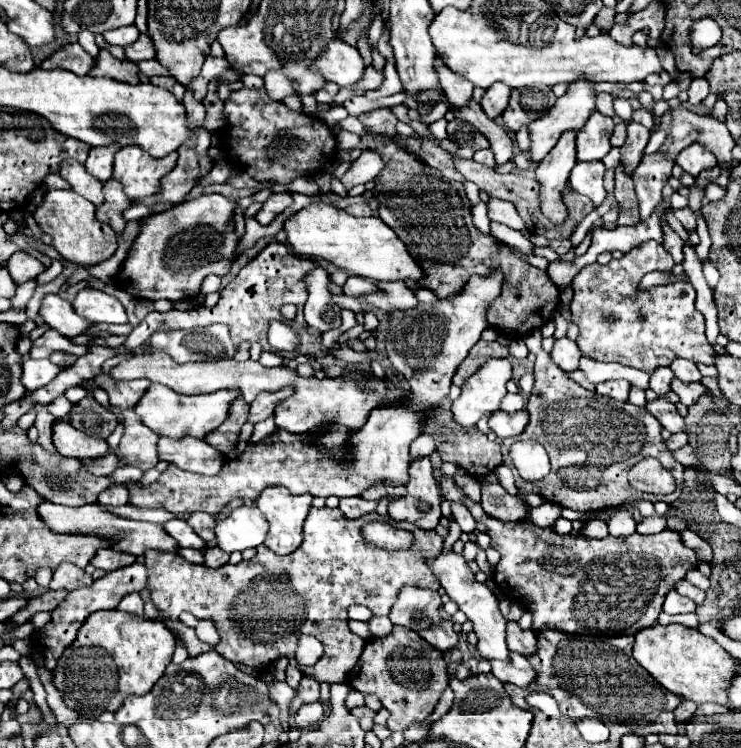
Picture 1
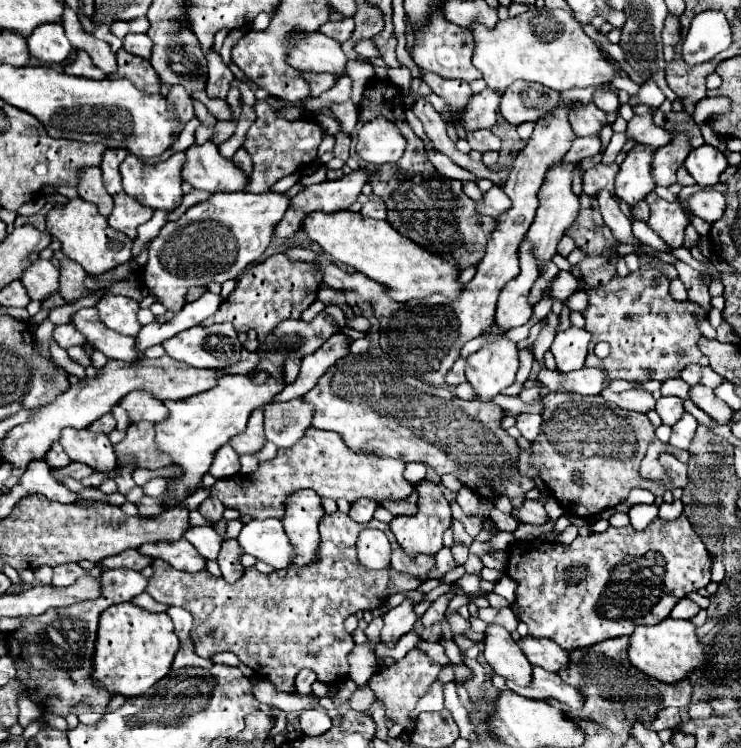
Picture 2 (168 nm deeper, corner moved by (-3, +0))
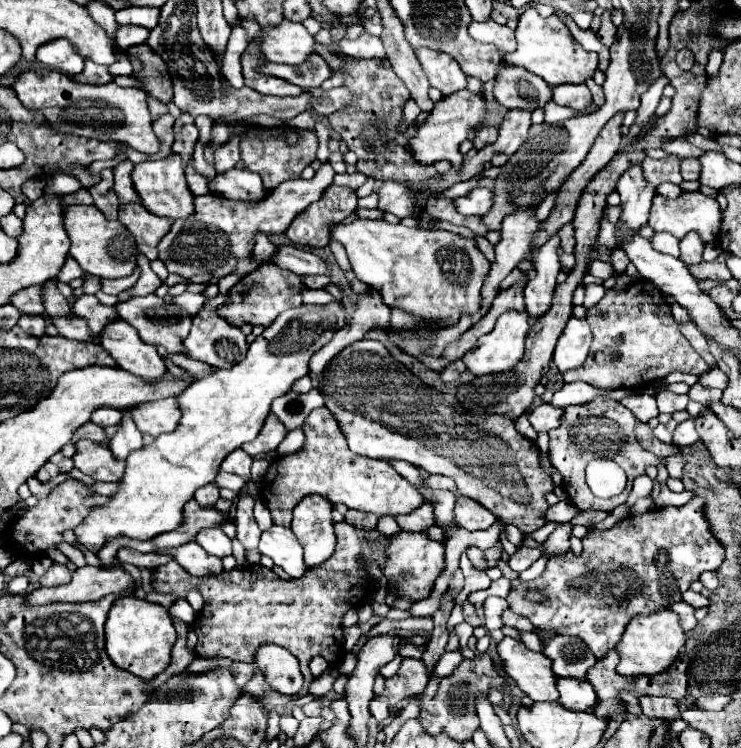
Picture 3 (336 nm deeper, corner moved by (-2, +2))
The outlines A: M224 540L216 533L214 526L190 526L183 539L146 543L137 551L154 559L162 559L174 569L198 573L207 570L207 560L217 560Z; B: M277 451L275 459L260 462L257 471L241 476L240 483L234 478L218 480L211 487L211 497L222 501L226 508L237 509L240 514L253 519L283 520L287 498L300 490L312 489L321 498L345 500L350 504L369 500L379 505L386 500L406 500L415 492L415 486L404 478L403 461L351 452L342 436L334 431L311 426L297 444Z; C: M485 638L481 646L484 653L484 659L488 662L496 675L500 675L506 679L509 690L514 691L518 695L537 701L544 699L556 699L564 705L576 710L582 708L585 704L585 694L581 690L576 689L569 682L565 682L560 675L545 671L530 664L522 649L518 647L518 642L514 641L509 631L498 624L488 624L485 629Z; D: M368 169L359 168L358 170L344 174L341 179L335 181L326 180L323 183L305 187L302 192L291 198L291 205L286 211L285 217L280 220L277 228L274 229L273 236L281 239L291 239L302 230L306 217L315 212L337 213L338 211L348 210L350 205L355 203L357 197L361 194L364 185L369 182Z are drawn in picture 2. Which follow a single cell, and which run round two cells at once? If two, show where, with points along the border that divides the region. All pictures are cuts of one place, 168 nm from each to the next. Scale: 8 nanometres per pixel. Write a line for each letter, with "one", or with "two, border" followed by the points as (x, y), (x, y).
A: two, border (183, 538), (195, 548), (206, 560)
B: one
C: two, border (533, 666), (530, 684), (518, 685), (512, 680), (506, 680)
D: one

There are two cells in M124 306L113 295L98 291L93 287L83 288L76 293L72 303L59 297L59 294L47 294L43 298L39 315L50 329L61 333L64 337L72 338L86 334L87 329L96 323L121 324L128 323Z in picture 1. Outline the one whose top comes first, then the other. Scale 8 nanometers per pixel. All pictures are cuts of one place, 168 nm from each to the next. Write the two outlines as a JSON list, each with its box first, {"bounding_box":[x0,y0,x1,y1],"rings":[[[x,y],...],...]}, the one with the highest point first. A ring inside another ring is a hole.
[{"bounding_box":[72,287,128,323],"rings":[[[93,287],[83,288],[76,293],[72,308],[83,320],[92,323],[128,323],[124,306],[113,295]]]},{"bounding_box":[38,294,94,338],"rings":[[[59,294],[45,295],[38,314],[50,329],[67,338],[86,334],[87,329],[94,325],[91,321],[83,320],[83,317],[77,315],[72,308],[72,303],[59,297]]]}]

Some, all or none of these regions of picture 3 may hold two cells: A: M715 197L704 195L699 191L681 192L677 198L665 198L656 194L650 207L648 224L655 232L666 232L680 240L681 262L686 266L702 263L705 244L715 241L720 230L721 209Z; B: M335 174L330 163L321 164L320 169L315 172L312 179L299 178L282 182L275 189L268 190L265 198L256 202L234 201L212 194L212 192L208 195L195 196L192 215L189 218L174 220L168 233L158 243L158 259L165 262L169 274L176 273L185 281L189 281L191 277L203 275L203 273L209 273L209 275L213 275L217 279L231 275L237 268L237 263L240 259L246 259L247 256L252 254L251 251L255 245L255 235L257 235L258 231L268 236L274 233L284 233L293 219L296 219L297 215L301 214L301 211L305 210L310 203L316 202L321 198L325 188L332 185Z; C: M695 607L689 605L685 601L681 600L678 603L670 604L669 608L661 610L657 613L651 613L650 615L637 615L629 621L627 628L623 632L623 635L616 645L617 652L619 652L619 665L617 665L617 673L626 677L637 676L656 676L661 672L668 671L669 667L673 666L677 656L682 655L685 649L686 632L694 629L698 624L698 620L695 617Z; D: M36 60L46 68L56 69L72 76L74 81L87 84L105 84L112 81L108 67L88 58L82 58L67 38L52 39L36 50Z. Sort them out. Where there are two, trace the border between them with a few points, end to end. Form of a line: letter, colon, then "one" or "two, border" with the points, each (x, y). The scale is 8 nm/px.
A: two, border (679, 239), (690, 231), (694, 231), (705, 243)
B: one
C: two, border (668, 608), (677, 616), (680, 626), (685, 632)
D: two, border (84, 58), (83, 68), (80, 72), (71, 75)

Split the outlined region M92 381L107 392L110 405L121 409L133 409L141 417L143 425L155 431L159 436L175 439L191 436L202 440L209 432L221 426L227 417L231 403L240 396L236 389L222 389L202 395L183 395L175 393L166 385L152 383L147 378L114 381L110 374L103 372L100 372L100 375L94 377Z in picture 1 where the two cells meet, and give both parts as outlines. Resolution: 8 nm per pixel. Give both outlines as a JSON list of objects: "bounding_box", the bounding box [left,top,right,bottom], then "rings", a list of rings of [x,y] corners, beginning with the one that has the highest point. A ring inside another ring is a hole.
[{"bounding_box":[92,372,152,409],"rings":[[[100,372],[100,375],[94,377],[92,381],[107,392],[110,405],[121,409],[132,409],[152,384],[152,381],[148,381],[147,378],[114,381],[110,374],[103,372]]]},{"bounding_box":[132,383,240,440],"rings":[[[152,383],[132,409],[141,417],[143,425],[155,431],[159,436],[175,439],[191,436],[202,440],[209,432],[221,426],[227,417],[231,403],[238,396],[240,393],[236,389],[222,389],[202,395],[183,395],[175,393],[166,385]]]}]

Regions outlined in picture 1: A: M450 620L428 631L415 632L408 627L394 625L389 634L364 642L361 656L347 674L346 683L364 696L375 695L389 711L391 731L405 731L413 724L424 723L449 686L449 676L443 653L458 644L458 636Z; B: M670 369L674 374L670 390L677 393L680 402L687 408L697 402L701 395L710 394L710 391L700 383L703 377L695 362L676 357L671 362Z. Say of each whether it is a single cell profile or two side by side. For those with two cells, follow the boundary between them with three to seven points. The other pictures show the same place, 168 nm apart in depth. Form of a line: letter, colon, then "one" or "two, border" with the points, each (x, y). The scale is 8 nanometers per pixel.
A: two, border (417, 633), (430, 644), (443, 652)
B: two, border (674, 377), (676, 376), (685, 381), (699, 382)

